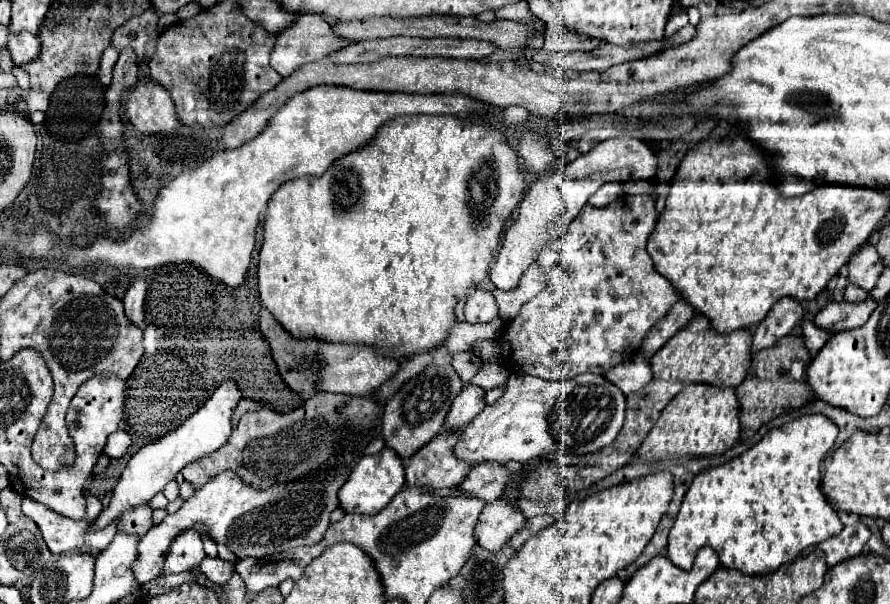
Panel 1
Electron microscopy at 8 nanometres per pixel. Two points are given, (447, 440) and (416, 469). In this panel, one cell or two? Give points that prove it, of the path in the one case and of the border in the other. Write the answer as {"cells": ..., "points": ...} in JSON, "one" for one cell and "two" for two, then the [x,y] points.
{"cells":"one","points":[[426,451]]}

